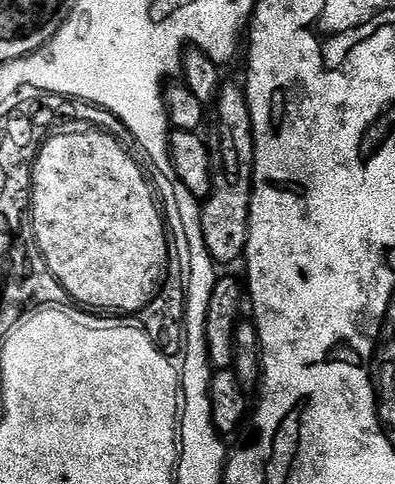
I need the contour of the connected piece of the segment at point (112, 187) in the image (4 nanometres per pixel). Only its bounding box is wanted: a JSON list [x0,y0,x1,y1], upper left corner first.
[31,127,170,315]

